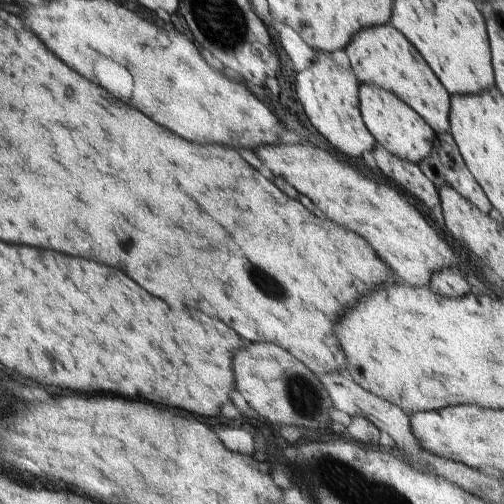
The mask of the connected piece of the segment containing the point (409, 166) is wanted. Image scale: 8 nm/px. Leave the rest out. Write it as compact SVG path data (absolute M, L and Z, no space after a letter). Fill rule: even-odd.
M377 144L372 150L372 154L376 160L376 166L380 168L380 172L396 188L406 192L408 196L414 196L416 200L420 200L428 208L440 205L440 197L435 184L424 176L417 164L394 156L392 152L388 152L380 144Z

